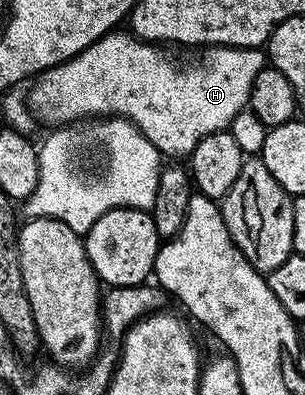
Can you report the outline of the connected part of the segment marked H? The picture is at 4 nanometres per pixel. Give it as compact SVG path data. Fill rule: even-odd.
M110 30L72 60L39 74L28 93L28 107L34 118L50 124L50 127L71 124L72 120L84 115L123 117L133 122L165 158L184 159L200 143L200 139L229 130L232 119L249 106L252 84L268 63L262 49L211 46L203 52L202 59L192 63L178 63L157 49L149 42L139 41L127 30Z

